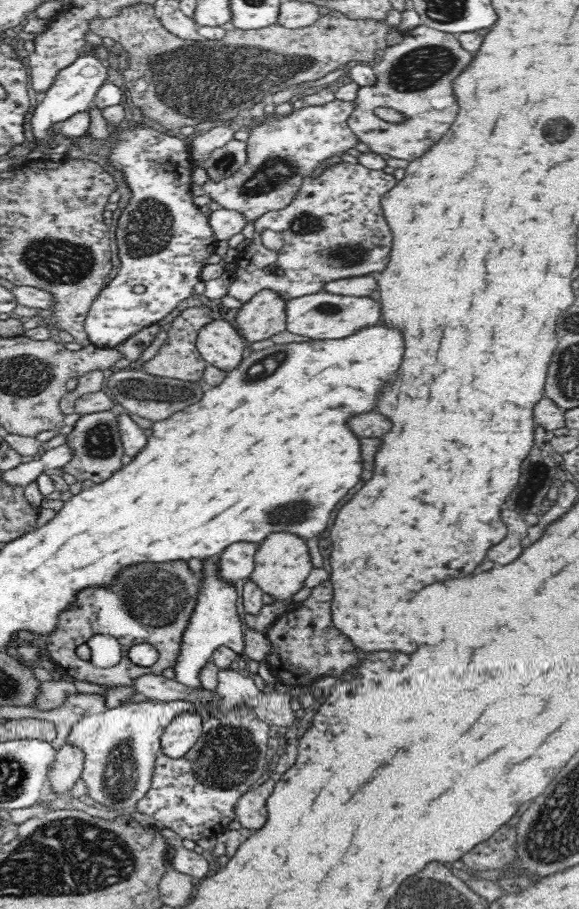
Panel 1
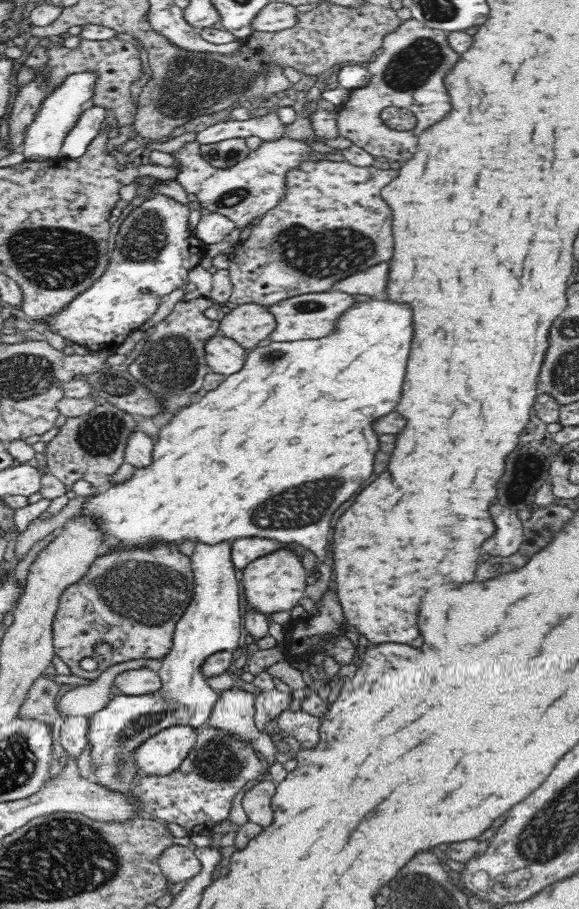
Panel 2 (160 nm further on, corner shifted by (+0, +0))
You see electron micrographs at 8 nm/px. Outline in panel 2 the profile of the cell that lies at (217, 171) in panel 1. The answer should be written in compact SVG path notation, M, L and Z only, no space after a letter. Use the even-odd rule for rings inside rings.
M230 138L214 144L203 144L200 147L202 156L209 159L216 168L228 168L240 162L250 154L245 138Z

